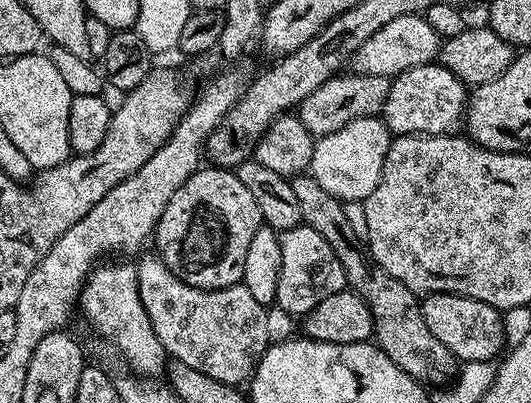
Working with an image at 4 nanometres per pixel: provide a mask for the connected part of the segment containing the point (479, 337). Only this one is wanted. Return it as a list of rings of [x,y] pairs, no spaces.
[[[434,291],[420,299],[420,308],[422,321],[426,321],[430,333],[434,333],[434,337],[438,337],[438,341],[442,341],[442,345],[446,345],[446,349],[450,349],[450,353],[456,356],[461,364],[474,361],[492,363],[496,359],[495,355],[499,356],[505,350],[503,314],[486,301],[478,301],[465,295],[451,295],[445,291]]]

